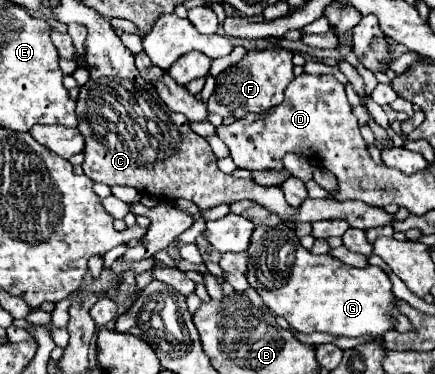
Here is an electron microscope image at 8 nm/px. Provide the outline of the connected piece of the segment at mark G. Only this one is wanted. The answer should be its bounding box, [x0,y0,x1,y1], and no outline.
[248,224,410,336]

